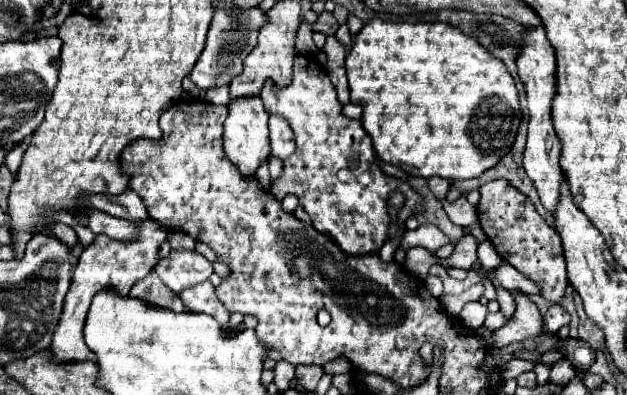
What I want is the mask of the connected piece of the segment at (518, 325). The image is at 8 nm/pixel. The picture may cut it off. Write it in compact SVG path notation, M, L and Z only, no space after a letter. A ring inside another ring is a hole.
M511 291L517 309L515 317L501 329L495 331L497 347L505 347L513 341L527 341L527 339L539 339L543 337L543 315L539 313L539 307L529 299L529 295L521 291Z

